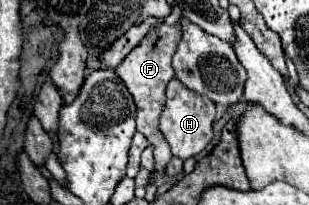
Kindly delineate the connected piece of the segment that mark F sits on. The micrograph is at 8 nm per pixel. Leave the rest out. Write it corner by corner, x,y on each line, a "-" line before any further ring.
160,23
156,27
150,27
150,31
146,33
146,37
116,67
116,75
124,81
126,89
134,97
134,103
136,103
136,109
138,109
138,113
136,113
138,131
154,147
154,163
156,163
154,167
160,173
166,169
166,163
172,159
172,153
170,153
168,141
164,139
164,135
158,129
158,119
160,119
160,113
164,109
164,91
166,91
166,85
174,77
172,57
176,51
176,47
178,47
178,43
180,43
180,39
182,39
182,27
180,27
180,23
176,23
176,25

